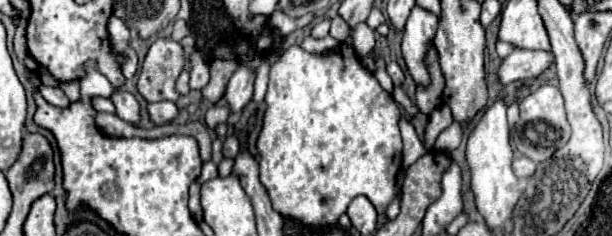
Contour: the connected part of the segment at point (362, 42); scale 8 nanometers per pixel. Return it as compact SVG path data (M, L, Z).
M366 22L356 24L352 32L352 42L354 42L354 50L358 52L358 56L370 54L374 48L374 30Z

